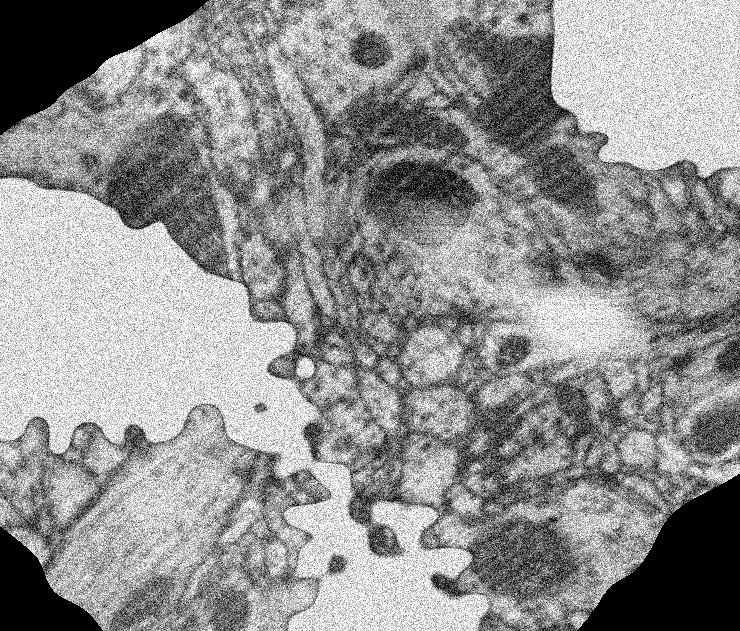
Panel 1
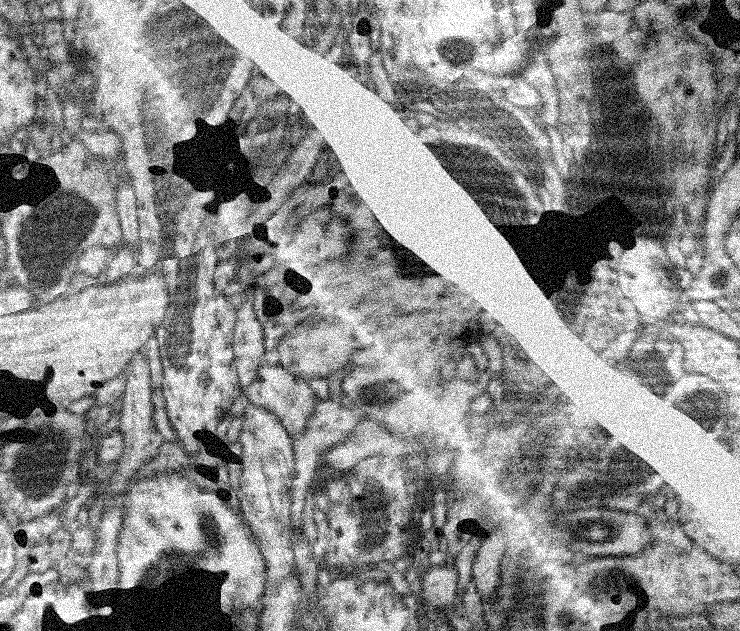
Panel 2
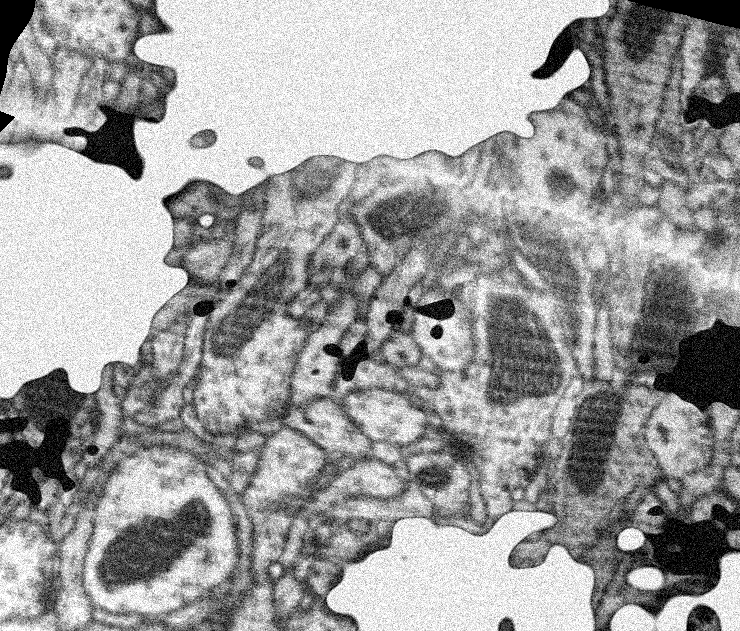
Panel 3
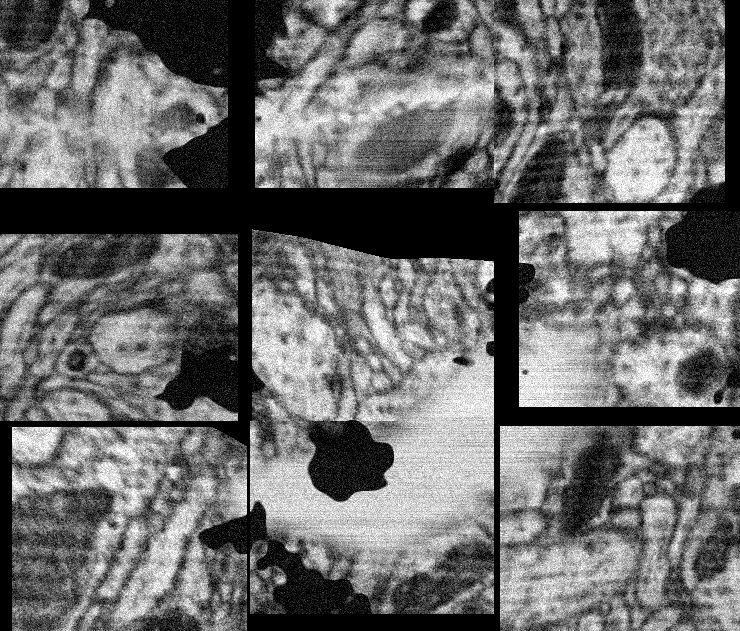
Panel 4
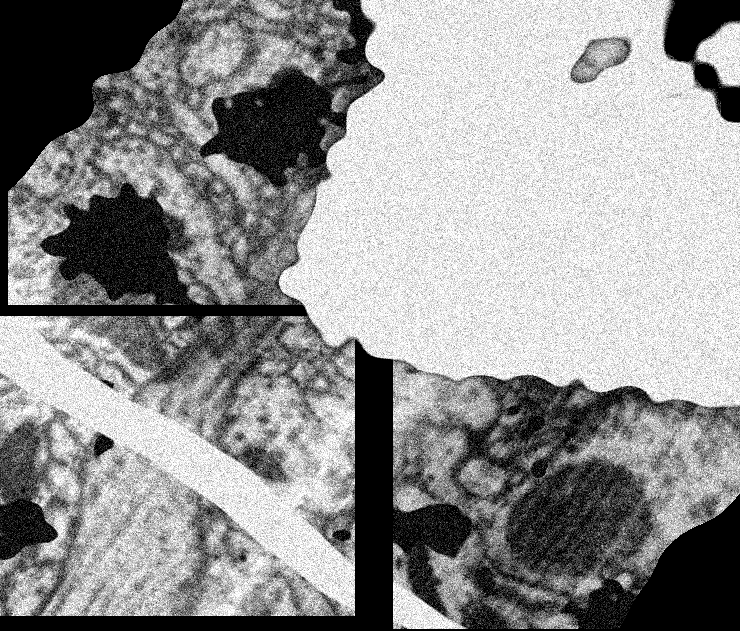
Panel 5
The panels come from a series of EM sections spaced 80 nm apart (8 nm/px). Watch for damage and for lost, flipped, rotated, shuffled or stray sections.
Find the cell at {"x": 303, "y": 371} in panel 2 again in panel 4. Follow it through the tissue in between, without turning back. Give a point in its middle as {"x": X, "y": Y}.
{"x": 83, "y": 416}

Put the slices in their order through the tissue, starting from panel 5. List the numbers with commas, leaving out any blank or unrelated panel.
5, 1, 2, 3, 4

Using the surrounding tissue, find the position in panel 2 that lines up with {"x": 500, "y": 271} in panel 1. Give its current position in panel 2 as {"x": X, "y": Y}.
{"x": 440, "y": 320}

